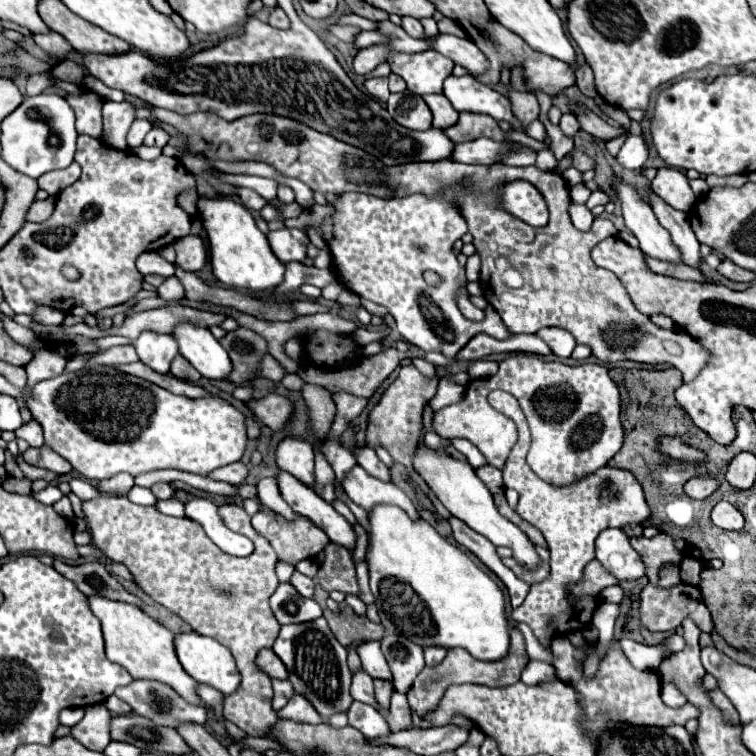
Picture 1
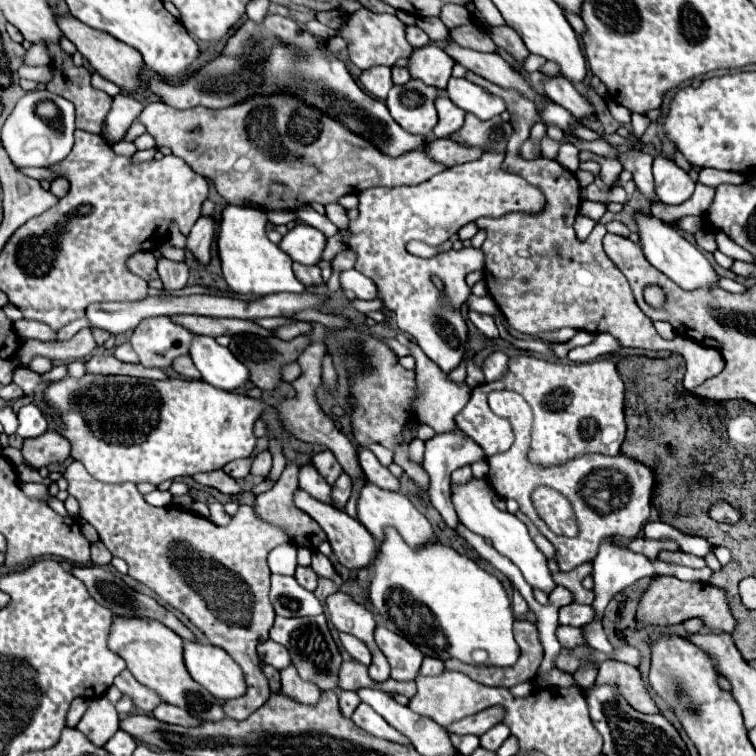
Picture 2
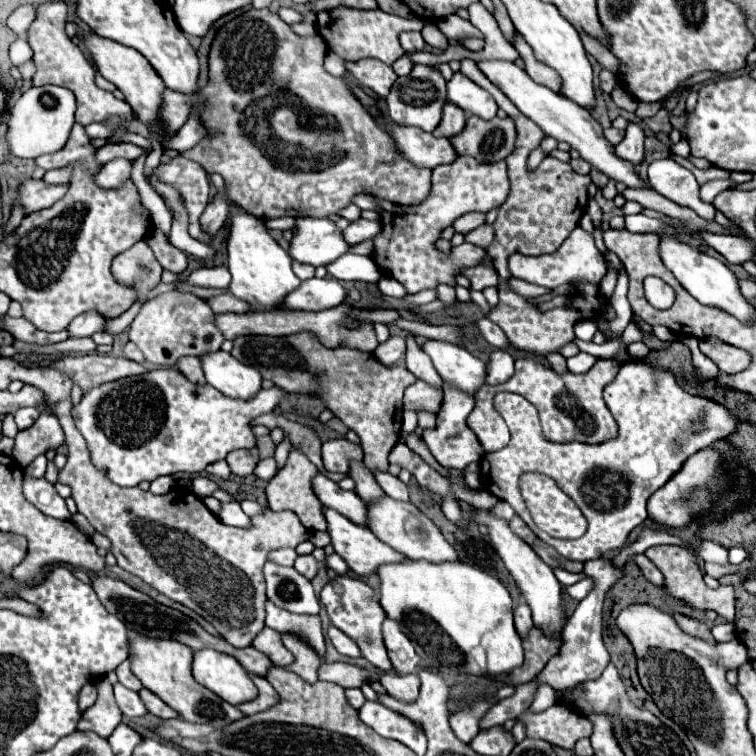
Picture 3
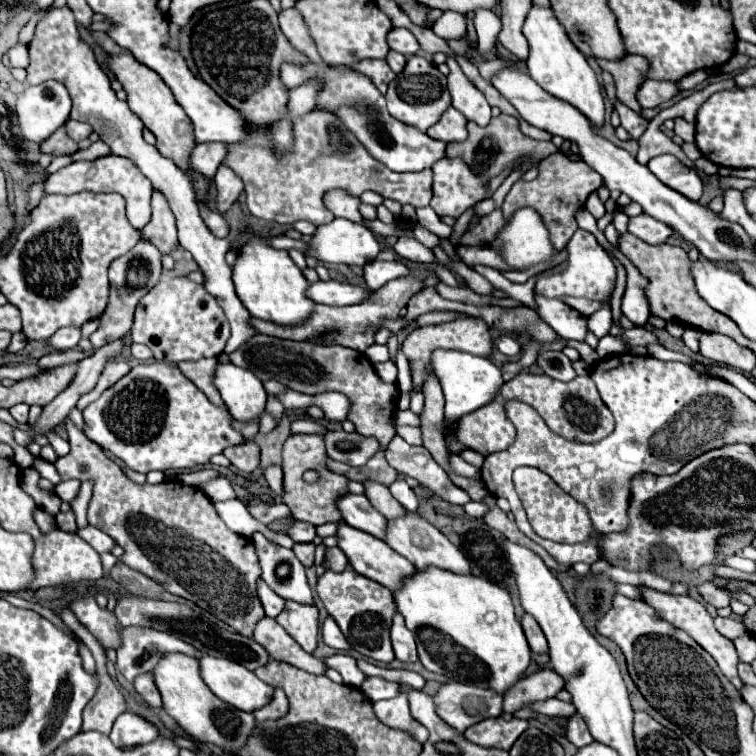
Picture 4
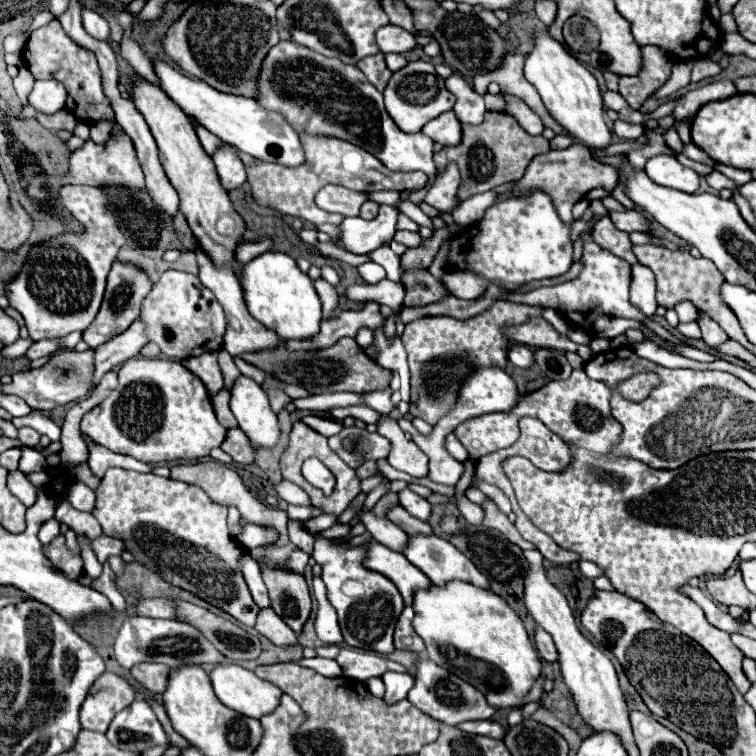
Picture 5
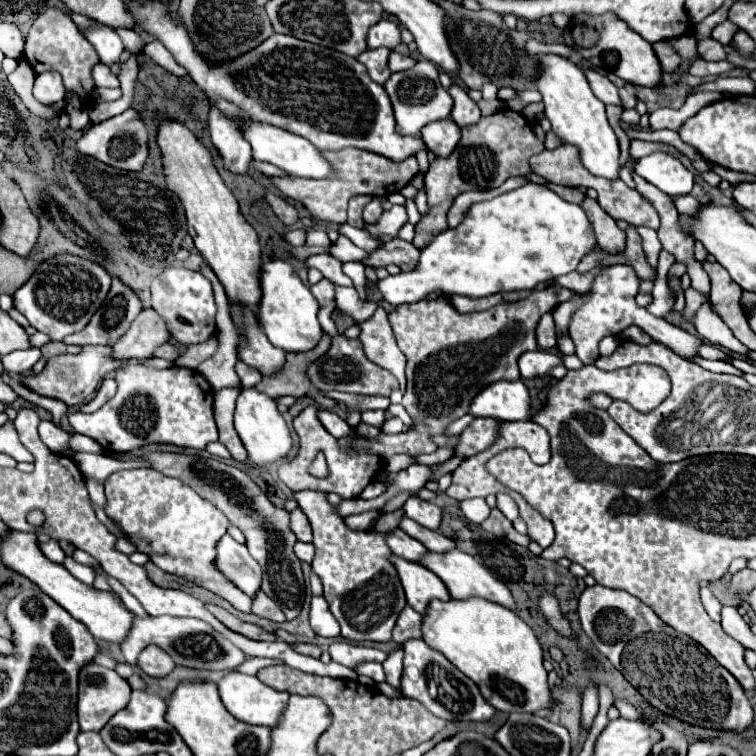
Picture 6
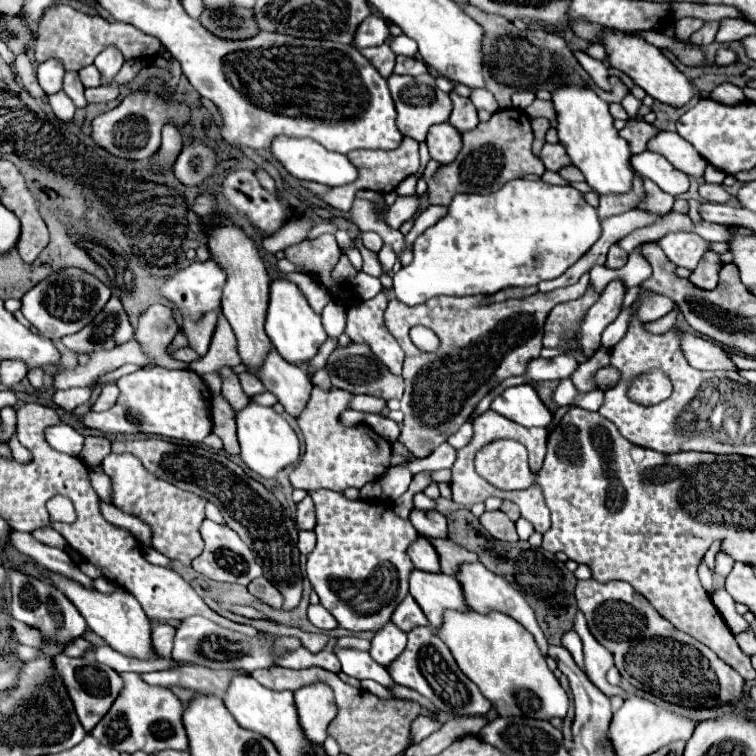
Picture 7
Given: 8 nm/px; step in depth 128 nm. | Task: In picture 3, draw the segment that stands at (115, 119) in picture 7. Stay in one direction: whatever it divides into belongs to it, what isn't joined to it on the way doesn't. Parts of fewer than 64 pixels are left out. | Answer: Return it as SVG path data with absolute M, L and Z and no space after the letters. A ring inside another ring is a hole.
M124 158L112 160L112 162L104 164L104 168L98 172L96 182L98 182L102 188L120 186L124 180L130 178L130 170L132 170L130 160L124 160ZM24 180L16 192L18 192L18 202L24 208L24 216L50 208L54 202L58 202L66 194L68 186L52 186L46 184L44 180Z

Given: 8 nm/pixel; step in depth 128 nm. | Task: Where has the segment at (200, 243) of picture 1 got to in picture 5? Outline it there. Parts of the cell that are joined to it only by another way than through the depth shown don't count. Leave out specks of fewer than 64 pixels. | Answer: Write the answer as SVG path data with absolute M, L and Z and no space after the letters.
M224 146L214 154L214 164L216 164L216 174L220 178L220 184L226 192L240 188L246 182L246 170L242 160L234 154L232 146Z

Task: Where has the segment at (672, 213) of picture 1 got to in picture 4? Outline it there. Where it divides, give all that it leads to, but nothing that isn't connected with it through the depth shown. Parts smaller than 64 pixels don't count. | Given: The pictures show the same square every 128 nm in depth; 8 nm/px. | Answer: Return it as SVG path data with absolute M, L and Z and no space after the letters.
M616 104L616 112L620 114L620 120L622 120L622 128L626 128L626 132L630 134L630 140L640 140L640 136L644 134L646 126L648 126L648 120L642 118L638 112L626 108L624 104Z

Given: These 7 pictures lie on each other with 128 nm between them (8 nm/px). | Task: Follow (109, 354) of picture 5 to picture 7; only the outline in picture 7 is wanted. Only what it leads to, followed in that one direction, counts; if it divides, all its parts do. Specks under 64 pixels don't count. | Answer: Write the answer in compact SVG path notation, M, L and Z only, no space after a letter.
M152 304L148 310L140 314L134 340L144 348L144 354L152 360L152 364L166 368L186 368L184 362L176 362L166 352L176 332L178 332L178 324L172 316L172 310L162 304Z

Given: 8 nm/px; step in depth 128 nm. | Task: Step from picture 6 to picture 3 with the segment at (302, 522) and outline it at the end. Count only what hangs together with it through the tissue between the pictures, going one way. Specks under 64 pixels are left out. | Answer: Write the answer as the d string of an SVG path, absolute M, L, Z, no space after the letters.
M298 556L294 568L296 568L304 578L312 580L312 578L316 576L316 572L318 572L318 562L314 560L314 556Z

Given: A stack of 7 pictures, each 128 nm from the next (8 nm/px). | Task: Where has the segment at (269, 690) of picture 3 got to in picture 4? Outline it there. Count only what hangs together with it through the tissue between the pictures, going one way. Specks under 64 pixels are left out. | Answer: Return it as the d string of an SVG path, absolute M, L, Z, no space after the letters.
M274 688L272 700L268 704L264 704L264 708L258 708L254 712L256 720L278 720L288 712L288 698L284 694L284 690Z

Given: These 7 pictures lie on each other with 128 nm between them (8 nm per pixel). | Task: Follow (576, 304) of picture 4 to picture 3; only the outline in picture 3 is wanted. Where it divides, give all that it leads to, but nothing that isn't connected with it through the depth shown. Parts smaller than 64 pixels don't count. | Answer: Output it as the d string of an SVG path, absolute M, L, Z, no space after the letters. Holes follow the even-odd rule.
M476 266L476 268L468 268L464 272L464 276L468 276L468 280L472 282L472 290L484 290L488 286L496 286L498 284L498 276L492 268L488 266ZM512 277L509 280L509 286L514 290L517 294L524 296L526 298L532 297L537 298L540 296L548 296L551 294L552 290L537 286L532 283L528 283L524 280Z

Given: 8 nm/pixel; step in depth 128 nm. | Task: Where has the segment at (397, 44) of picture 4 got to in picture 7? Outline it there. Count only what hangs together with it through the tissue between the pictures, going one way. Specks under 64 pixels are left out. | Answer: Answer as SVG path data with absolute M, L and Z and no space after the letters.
M368 16L356 32L354 38L354 46L356 48L366 48L366 46L376 46L376 44L384 44L390 38L390 30L388 30L388 22L382 16Z

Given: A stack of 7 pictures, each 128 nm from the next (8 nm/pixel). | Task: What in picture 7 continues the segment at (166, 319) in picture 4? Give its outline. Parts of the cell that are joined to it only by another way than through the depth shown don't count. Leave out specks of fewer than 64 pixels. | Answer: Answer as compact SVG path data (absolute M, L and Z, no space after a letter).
M208 260L204 264L190 264L188 268L176 272L172 278L166 278L160 286L160 296L174 302L180 316L188 316L190 320L198 322L206 312L216 310L220 306L224 282L226 282L224 270L214 260Z

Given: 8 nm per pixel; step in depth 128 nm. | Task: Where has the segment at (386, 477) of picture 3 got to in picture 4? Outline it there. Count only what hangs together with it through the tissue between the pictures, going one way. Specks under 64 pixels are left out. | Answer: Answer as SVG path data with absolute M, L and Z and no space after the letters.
M396 480L396 482L392 482L388 488L390 488L392 496L394 496L408 512L416 512L416 508L418 508L418 498L416 498L414 490L412 490L404 480Z

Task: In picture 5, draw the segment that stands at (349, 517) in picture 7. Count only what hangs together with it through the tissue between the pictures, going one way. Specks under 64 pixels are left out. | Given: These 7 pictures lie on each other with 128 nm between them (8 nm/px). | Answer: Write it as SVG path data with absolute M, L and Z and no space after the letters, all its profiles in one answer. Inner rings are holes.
M280 480L280 484L276 484L276 492L282 500L286 500L288 504L298 504L298 506L310 506L310 500L306 496L304 490L300 490L296 484L288 482L288 480ZM316 538L312 556L322 566L322 580L326 584L326 596L328 596L328 602L338 612L338 622L342 628L344 642L352 648L390 654L394 652L394 644L392 644L394 624L400 612L404 610L404 602L398 588L388 578L380 576L378 572L366 570L362 566L364 554L366 550L362 546L346 548L346 544L334 544L332 540ZM344 582L350 584L346 594L344 594Z

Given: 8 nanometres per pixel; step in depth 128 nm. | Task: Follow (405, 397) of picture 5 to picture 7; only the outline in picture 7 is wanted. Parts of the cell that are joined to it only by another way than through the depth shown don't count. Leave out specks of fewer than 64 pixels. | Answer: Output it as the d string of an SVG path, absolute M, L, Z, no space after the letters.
M380 292L372 300L348 304L348 308L346 308L346 314L348 314L346 334L352 338L352 342L368 344L372 354L382 364L386 364L386 368L392 374L400 374L402 362L404 362L404 352L400 350L398 342L384 326L382 316L384 316L386 304L388 304L388 300L386 300L384 292Z

